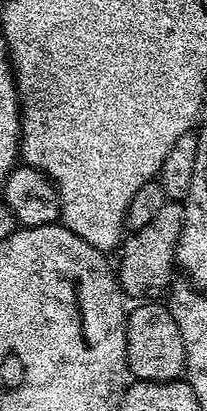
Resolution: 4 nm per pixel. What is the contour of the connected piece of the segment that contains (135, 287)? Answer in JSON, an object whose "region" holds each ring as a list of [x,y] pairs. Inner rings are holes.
{"region":[[[167,202],[147,226],[136,229],[120,245],[121,261],[116,261],[117,282],[122,293],[133,302],[157,302],[166,295],[174,279],[177,243],[185,225],[185,205],[181,202]],[[133,236],[133,237],[131,237]],[[170,279],[170,280],[169,280]],[[133,299],[133,300],[132,300]]]}

